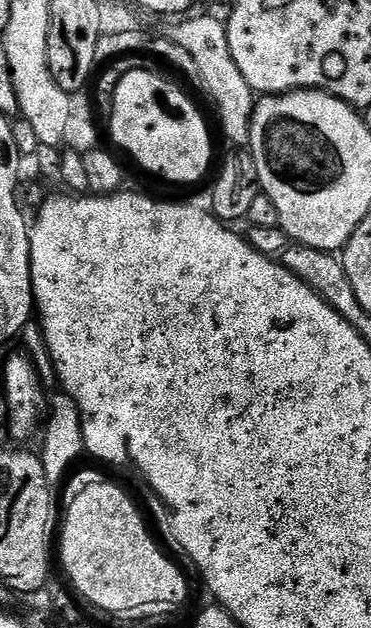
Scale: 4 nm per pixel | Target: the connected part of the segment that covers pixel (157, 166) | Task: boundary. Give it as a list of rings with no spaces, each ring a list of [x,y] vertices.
[[[127,69],[123,73],[108,125],[115,144],[150,174],[190,186],[210,170],[214,146],[201,112],[180,87],[150,70]]]

